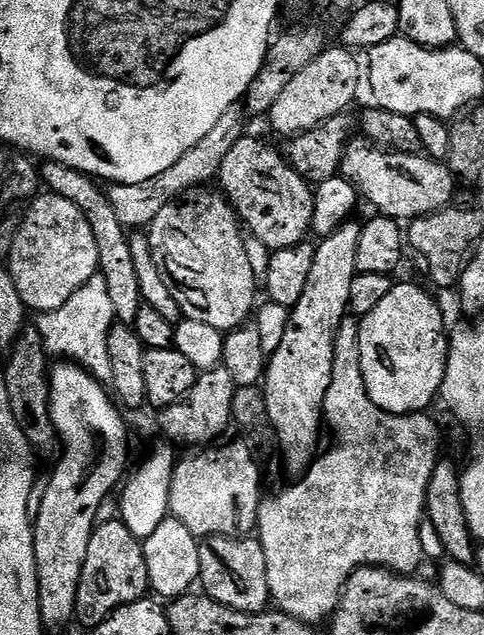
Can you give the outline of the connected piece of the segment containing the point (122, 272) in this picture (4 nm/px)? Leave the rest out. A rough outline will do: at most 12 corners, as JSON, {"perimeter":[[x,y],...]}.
{"perimeter":[[44,163],[42,183],[73,200],[96,237],[113,312],[133,324],[145,305],[130,239],[90,175]]}

